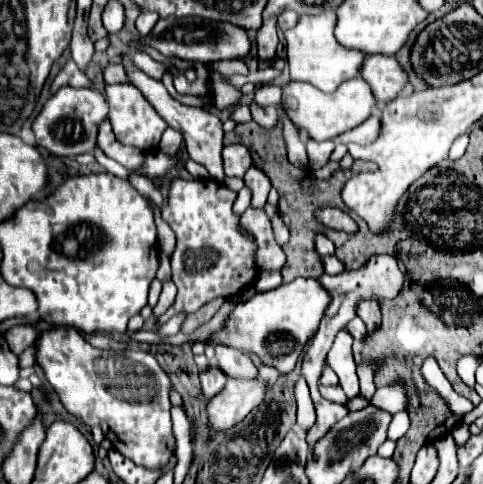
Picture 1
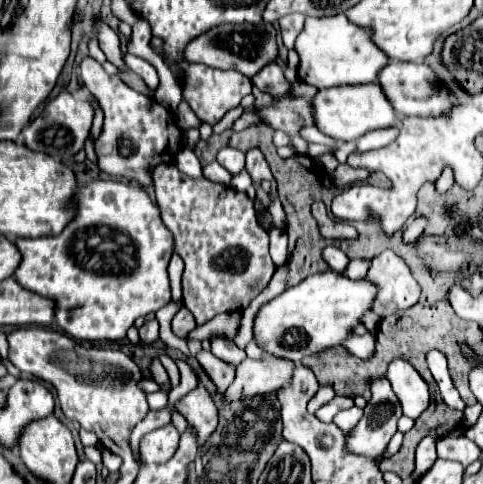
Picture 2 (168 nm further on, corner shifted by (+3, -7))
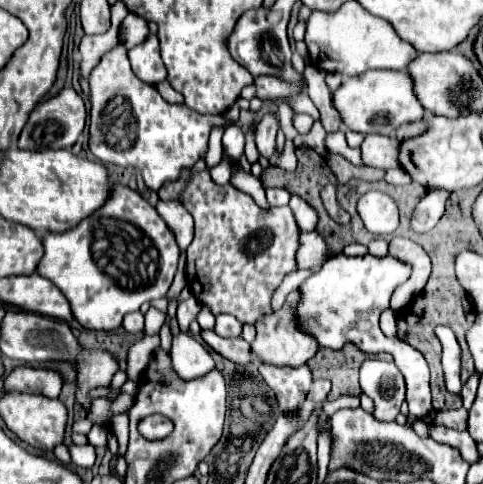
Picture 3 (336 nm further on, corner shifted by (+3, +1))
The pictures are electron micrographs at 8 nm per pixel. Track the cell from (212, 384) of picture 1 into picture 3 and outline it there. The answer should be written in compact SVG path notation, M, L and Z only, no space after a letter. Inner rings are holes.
M203 330L201 336L213 350L217 350L221 356L225 356L233 362L247 364L251 360L251 344L245 342L241 336L223 338L223 336L217 336L213 330Z

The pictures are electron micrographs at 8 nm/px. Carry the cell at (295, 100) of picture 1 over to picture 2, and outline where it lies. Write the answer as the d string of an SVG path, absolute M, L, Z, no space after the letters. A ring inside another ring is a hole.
M357 84L357 88L325 88L315 94L311 100L315 126L333 140L357 140L365 132L377 128L389 128L399 122L393 106L385 98L379 84Z

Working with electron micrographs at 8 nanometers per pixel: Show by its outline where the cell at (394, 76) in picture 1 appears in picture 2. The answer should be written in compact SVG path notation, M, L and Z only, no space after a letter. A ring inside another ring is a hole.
M393 60L379 70L377 84L383 88L387 100L391 102L391 106L399 116L437 116L453 106L447 98L449 92L435 82L433 72L425 64Z

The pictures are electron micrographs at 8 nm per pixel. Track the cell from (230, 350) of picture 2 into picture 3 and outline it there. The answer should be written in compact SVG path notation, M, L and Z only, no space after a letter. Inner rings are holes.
M219 314L215 332L219 336L241 336L241 322L231 314Z

